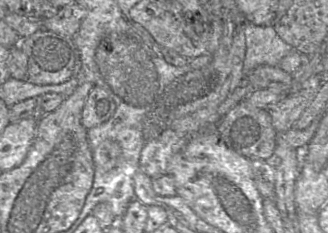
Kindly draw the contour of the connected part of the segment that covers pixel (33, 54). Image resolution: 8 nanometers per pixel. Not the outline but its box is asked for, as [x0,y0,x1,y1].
[19,30,79,85]

